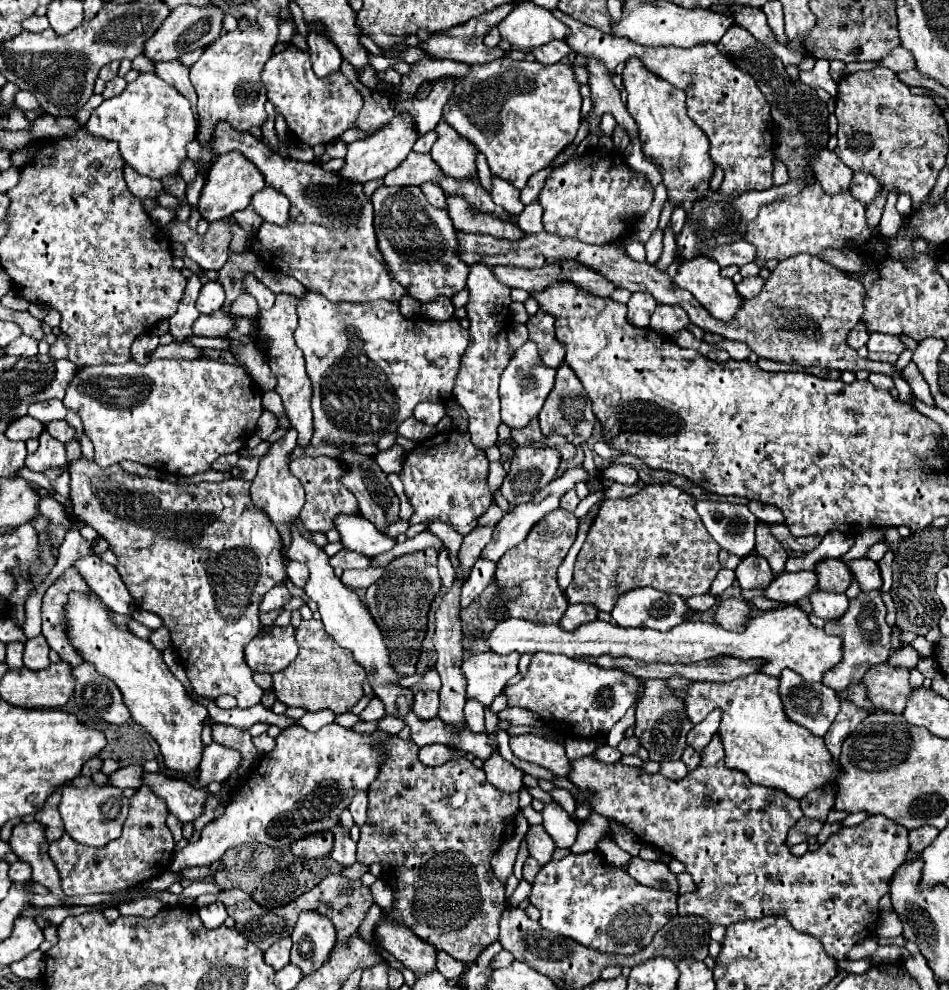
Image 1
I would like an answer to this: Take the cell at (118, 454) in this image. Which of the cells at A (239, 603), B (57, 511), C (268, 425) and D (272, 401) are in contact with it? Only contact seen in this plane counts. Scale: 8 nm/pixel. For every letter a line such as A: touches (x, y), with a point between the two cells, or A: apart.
A: touches (105, 467)
B: apart
C: touches (258, 420)
D: touches (261, 400)

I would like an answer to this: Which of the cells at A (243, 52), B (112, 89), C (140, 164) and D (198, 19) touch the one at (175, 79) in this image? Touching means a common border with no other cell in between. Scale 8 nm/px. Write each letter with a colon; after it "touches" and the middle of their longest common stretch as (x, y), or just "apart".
A: touches (196, 94)
B: apart
C: touches (180, 93)
D: touches (166, 61)

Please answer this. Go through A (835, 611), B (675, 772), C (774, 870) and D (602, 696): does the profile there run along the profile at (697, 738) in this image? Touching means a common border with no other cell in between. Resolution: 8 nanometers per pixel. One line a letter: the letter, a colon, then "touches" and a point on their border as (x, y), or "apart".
A: apart
B: apart
C: touches (708, 742)
D: apart

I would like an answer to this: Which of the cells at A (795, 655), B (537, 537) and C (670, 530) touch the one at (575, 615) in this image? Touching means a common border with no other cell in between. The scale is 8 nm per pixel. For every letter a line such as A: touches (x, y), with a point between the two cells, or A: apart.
A: touches (576, 628)
B: touches (564, 613)
C: touches (585, 603)

